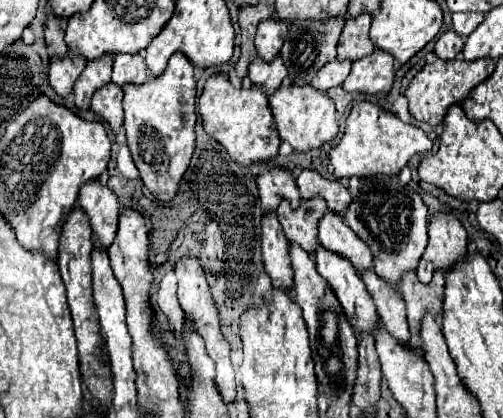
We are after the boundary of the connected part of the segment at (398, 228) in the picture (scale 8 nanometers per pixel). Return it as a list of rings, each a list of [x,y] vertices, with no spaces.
[[[364,176],[360,180],[358,196],[344,212],[344,220],[370,246],[378,276],[396,284],[404,272],[416,270],[428,244],[428,208],[422,202],[422,196],[410,186],[402,184],[398,176]]]

